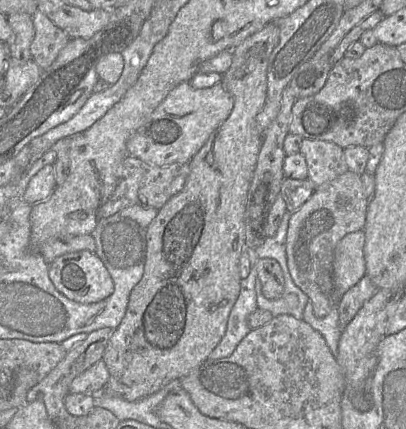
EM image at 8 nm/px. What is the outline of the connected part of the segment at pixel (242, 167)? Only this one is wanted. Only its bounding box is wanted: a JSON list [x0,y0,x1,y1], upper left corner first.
[102,23,280,401]

